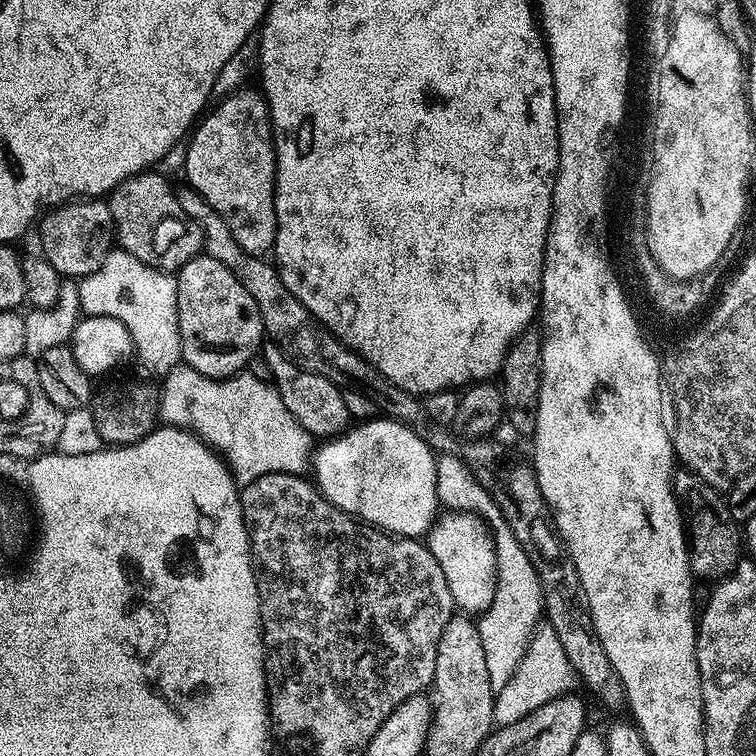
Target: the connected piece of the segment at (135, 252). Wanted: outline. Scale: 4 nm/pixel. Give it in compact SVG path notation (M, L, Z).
M149 170L126 178L107 197L110 214L115 224L115 239L123 251L138 262L156 268L159 272L175 274L186 262L201 255L204 230L198 221L182 210L177 189L167 176Z

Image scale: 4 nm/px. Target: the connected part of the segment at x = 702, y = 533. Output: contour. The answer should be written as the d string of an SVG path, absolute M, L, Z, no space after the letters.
M680 470L673 475L672 490L680 506L680 518L684 521L684 531L688 541L688 565L693 573L700 576L723 578L732 571L737 560L741 559L742 532L738 521L728 509L727 499L715 488L711 488L702 478L687 470Z

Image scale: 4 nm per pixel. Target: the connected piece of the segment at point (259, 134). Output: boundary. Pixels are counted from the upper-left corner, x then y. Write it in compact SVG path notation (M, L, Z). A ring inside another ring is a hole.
M243 86L225 95L219 101L221 104L191 129L186 140L182 176L188 179L185 180L187 187L197 192L220 215L222 222L230 226L234 242L246 254L267 257L276 247L276 145L272 138L272 113L268 111L264 93L250 87Z

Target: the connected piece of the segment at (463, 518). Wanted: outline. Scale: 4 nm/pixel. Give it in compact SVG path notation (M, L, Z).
M454 511L444 515L448 516L441 515L427 535L427 546L446 574L453 605L464 614L483 614L492 604L496 589L496 541L479 517Z

